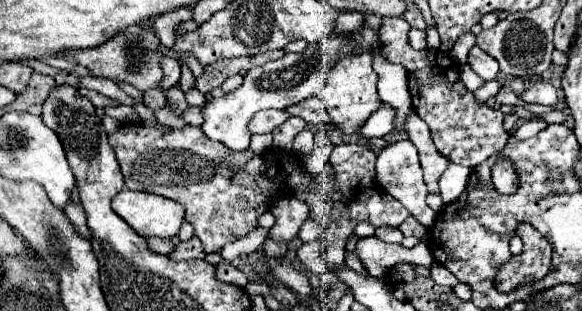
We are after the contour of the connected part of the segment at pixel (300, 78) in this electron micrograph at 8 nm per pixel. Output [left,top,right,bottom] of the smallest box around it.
[202,35,352,151]

